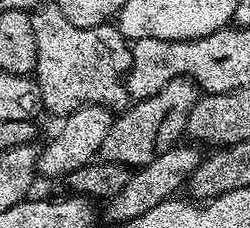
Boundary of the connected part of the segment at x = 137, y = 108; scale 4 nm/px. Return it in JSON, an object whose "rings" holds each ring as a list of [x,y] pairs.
{"rings":[[[179,77],[168,81],[164,89],[152,93],[147,99],[131,102],[115,118],[112,129],[108,129],[108,137],[104,137],[100,152],[101,158],[107,163],[119,163],[131,169],[148,165],[148,161],[183,138],[188,113],[192,113],[192,105],[199,98],[200,91],[194,80]]]}

